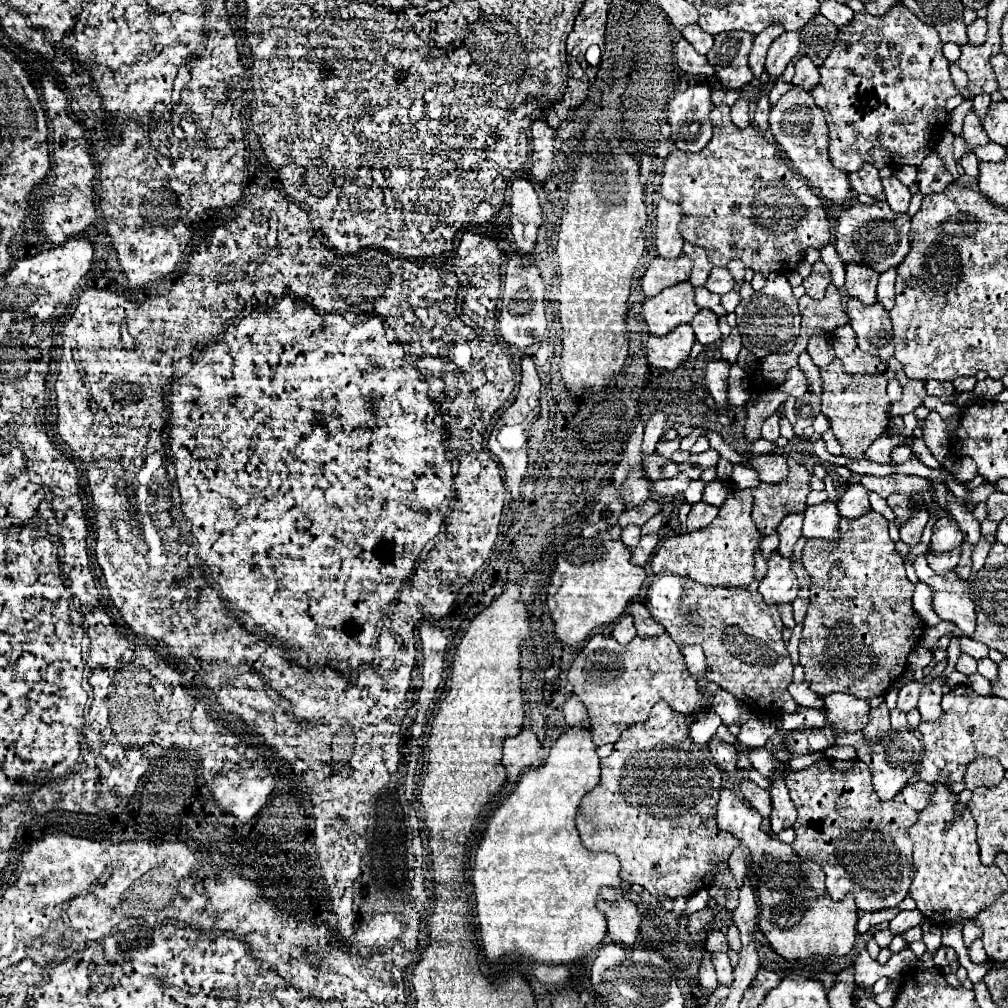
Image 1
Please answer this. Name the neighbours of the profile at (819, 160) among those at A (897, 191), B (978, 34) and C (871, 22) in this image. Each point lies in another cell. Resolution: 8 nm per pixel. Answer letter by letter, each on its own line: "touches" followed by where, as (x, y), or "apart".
A: apart
B: apart
C: touches (828, 134)

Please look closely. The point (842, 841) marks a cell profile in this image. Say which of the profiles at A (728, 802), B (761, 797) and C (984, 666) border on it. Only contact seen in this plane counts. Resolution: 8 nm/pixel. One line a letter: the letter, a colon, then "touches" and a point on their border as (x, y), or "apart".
A: touches (825, 879)
B: apart
C: apart

